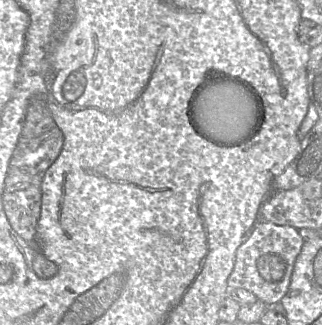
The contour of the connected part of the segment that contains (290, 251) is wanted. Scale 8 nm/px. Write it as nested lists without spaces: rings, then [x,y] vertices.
[[[267,221],[258,223],[249,238],[236,251],[234,267],[227,280],[228,296],[229,289],[243,288],[266,305],[279,303],[289,289],[294,264],[303,243],[296,228]]]

